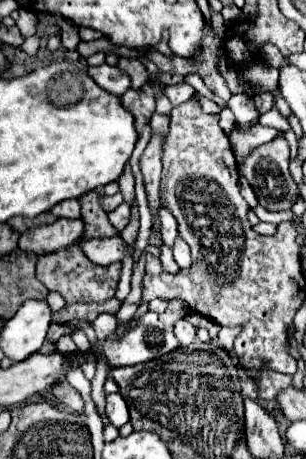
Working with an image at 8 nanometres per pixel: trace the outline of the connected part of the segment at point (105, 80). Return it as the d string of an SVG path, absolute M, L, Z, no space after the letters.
M102 64L102 66L90 66L88 74L94 78L96 84L100 84L104 90L114 92L118 96L122 96L128 88L130 88L130 78L128 74L124 74L122 70L118 70L116 66L110 64Z

